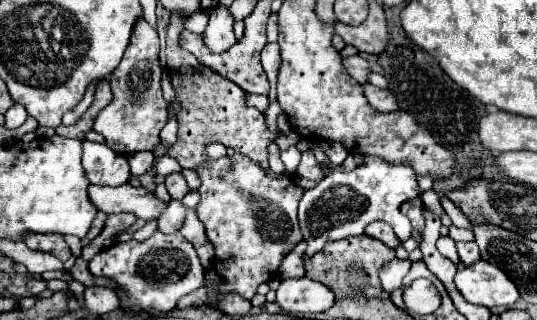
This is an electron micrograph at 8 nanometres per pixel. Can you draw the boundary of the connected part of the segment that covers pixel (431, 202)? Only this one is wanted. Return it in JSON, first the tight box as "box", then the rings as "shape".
{"box":[420,190,444,216],"shape":[[[434,190],[424,192],[420,198],[424,200],[424,206],[426,206],[430,212],[434,210],[436,216],[442,216],[442,214],[444,214],[444,208],[442,208],[442,204],[440,204],[440,196],[438,196]]]}

